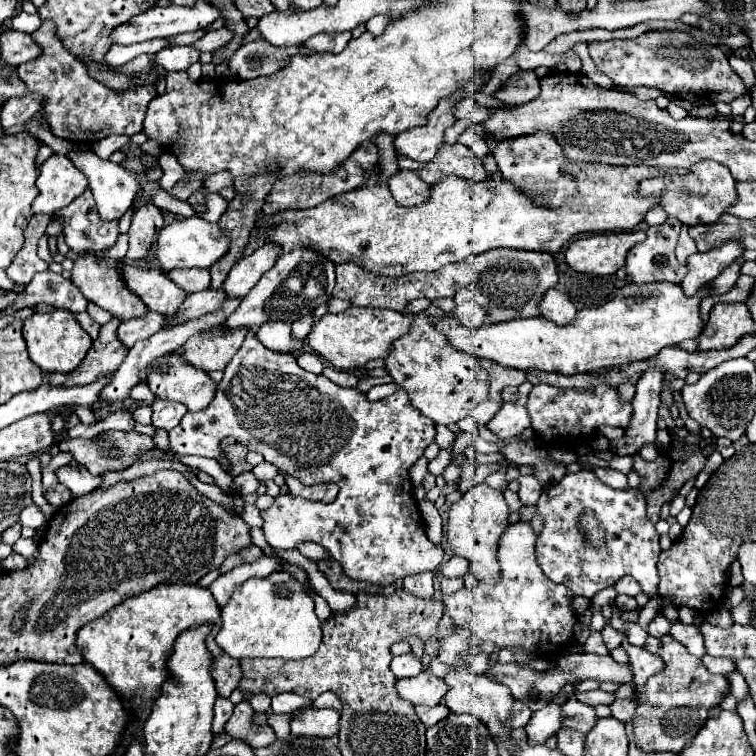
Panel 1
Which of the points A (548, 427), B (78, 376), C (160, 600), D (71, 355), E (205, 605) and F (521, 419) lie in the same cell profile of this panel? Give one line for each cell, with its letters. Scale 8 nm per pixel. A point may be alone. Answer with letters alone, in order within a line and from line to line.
A
B
C E
D
F

